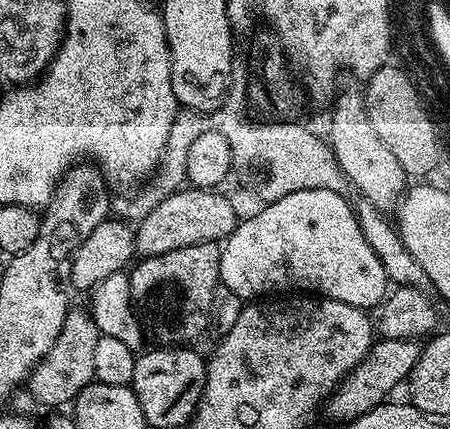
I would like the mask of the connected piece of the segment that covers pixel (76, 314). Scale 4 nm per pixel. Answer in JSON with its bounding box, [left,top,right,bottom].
[30,308,100,406]

